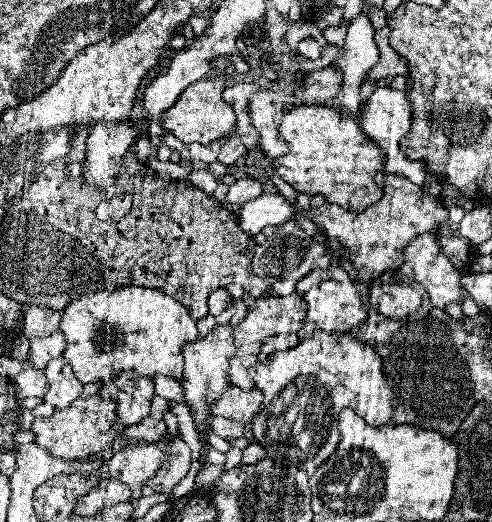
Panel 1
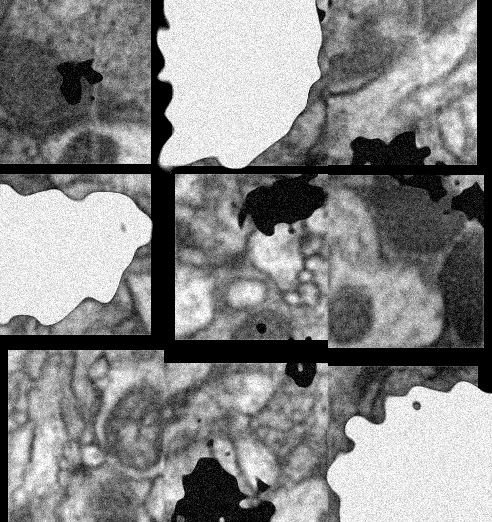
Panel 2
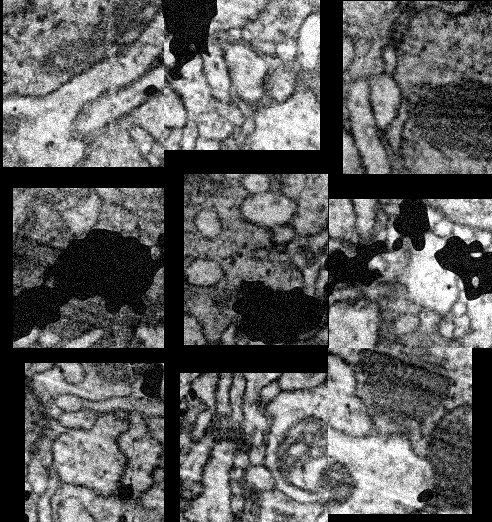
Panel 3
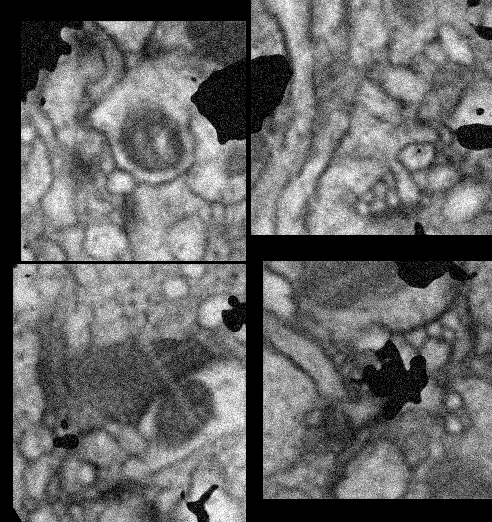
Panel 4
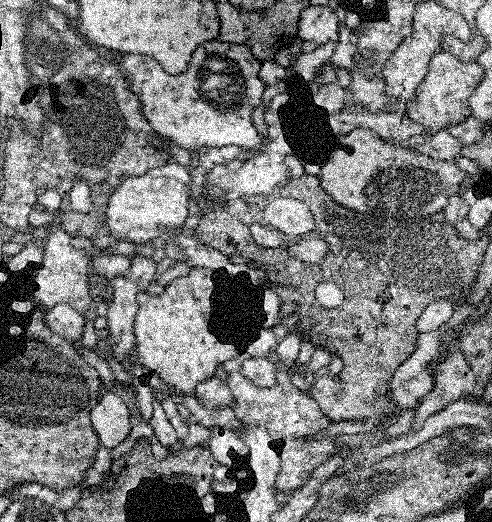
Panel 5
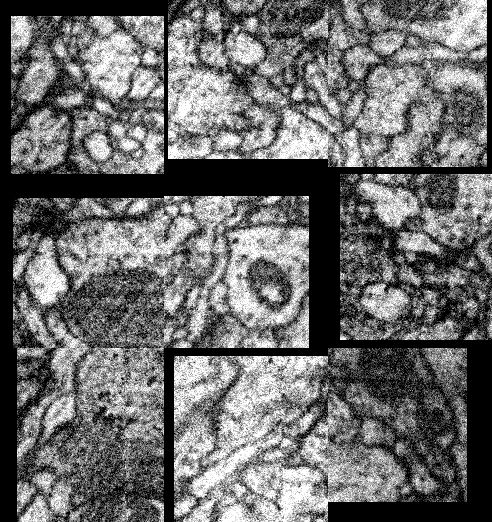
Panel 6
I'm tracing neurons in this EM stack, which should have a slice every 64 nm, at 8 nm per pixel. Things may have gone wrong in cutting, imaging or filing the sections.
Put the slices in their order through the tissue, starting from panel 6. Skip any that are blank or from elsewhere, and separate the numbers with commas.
6, 5, 4, 3, 2, 1

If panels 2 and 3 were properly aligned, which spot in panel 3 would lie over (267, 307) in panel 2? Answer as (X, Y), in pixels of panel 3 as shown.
(422, 340)

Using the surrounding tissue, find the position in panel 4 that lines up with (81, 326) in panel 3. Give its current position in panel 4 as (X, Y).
(138, 402)

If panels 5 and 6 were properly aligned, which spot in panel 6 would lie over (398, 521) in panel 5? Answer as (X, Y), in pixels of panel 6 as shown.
(242, 374)

